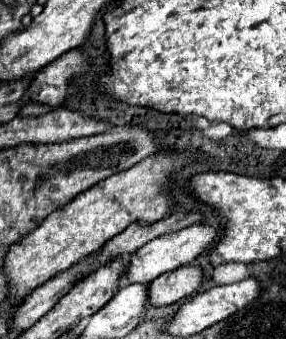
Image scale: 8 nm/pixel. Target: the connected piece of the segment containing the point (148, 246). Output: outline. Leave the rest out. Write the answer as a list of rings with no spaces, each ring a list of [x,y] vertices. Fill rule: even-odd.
[[[191,225],[191,227],[181,229],[181,231],[157,237],[157,239],[145,243],[141,249],[137,249],[129,257],[127,267],[123,271],[123,279],[125,279],[125,283],[151,283],[155,277],[159,277],[167,271],[189,265],[195,257],[199,257],[215,241],[215,237],[217,237],[217,231],[213,227],[207,227],[207,225]]]

